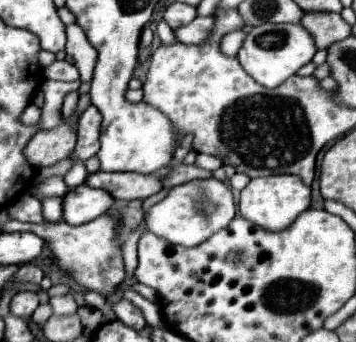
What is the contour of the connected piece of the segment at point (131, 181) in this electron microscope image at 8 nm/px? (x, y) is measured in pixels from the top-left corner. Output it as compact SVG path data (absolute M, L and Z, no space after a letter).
M96 171L86 177L88 187L98 187L108 191L116 201L146 199L162 189L162 181L156 175L140 173L106 173Z

